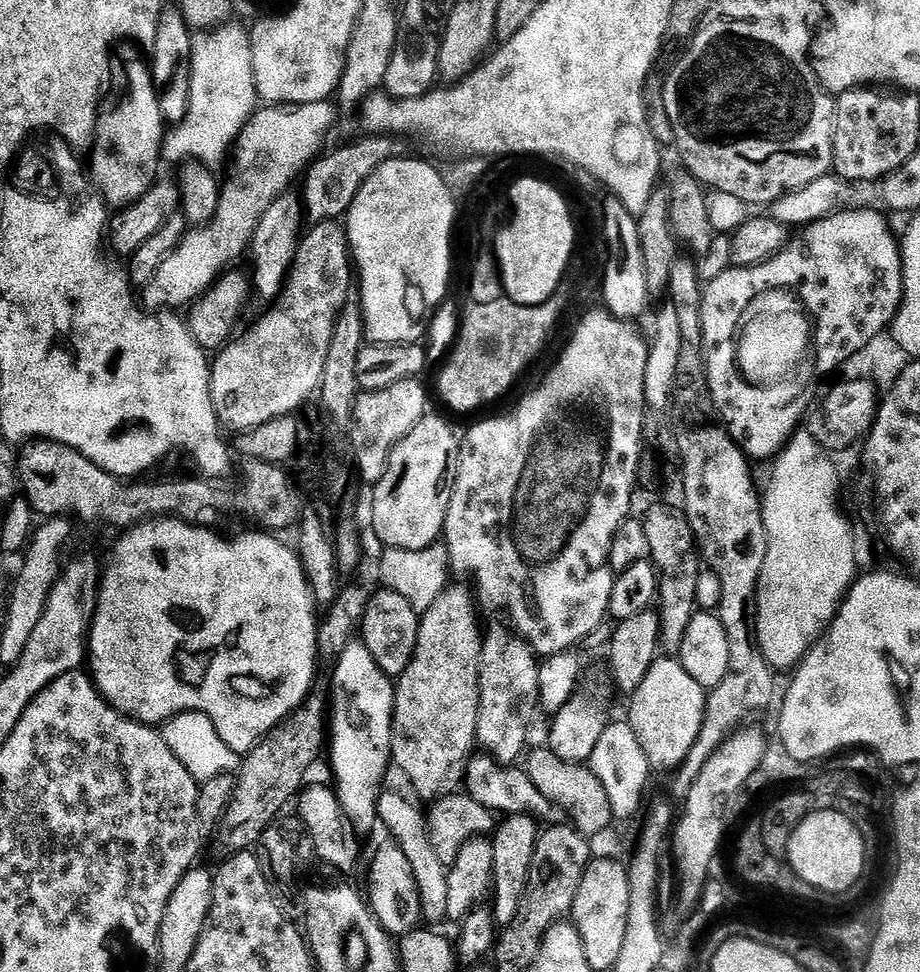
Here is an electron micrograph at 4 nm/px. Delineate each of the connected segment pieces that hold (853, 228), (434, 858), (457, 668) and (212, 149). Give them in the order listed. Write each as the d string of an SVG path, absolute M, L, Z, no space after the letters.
M875 207L866 208L849 208L833 212L831 216L825 220L819 220L813 224L807 225L803 229L802 235L804 240L789 239L784 245L784 249L777 256L771 256L769 260L764 260L760 264L756 264L753 268L734 268L729 266L725 272L718 274L718 278L712 280L703 287L702 302L702 340L704 352L704 375L705 387L708 388L712 384L712 376L736 376L736 368L732 368L732 347L734 346L734 330L738 330L740 323L739 316L742 314L743 308L748 305L748 296L752 296L752 292L760 292L760 288L768 288L768 284L800 284L800 288L804 288L804 296L808 296L808 304L812 308L812 312L816 312L816 321L814 321L814 347L816 350L816 370L817 373L832 372L840 370L846 360L858 354L864 347L869 346L876 336L883 333L885 329L891 325L896 319L896 311L900 308L900 304L904 300L904 260L900 257L901 245L898 243L898 236L892 233L892 228L888 225L889 217L883 211L877 210Z
M381 791L380 803L378 805L378 820L381 825L388 827L388 832L395 844L400 847L402 854L406 854L406 862L410 862L410 870L414 870L414 882L420 899L420 918L425 925L438 926L434 924L445 923L448 920L446 914L446 882L448 881L448 868L442 862L438 862L438 854L434 854L434 846L430 846L428 834L428 817L423 811L419 812L410 801L396 792Z
M452 584L445 588L443 594L435 600L430 610L421 615L414 658L406 671L397 679L395 685L396 696L394 714L392 715L392 764L395 765L395 767L400 767L401 770L408 775L408 780L412 783L413 790L416 791L422 799L428 800L427 802L435 802L442 796L450 796L461 787L462 781L466 776L465 769L461 767L461 765L473 755L474 749L478 744L476 727L478 726L478 706L480 705L480 658L483 633L482 626L480 628L478 624L476 608L478 609L478 606L469 585L466 587L460 584L456 586Z
M225 22L204 30L193 39L190 69L192 81L186 87L186 111L176 128L164 137L163 159L172 164L199 162L219 169L224 155L240 137L240 131L258 107L254 82L252 38L247 27Z

